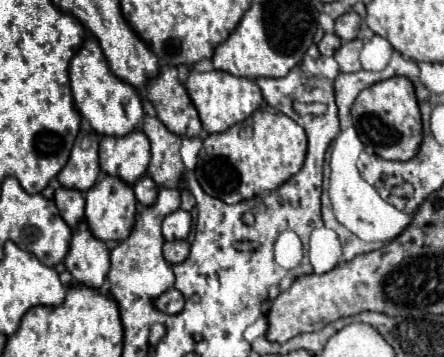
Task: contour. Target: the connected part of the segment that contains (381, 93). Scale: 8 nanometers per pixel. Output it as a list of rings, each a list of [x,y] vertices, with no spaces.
[[[394,76],[362,90],[352,106],[354,128],[362,144],[380,158],[386,160],[410,160],[422,140],[422,120],[414,86],[408,78]]]

